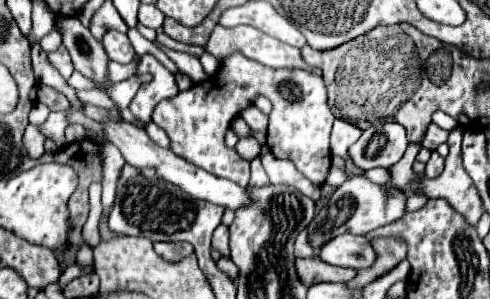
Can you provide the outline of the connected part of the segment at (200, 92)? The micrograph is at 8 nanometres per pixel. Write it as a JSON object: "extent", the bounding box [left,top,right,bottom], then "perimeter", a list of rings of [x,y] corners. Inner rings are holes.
{"extent":[152,53,336,187],"perimeter":[[[232,53],[222,59],[218,71],[208,81],[196,83],[188,91],[160,101],[152,113],[152,121],[166,131],[172,141],[172,151],[178,157],[212,175],[226,177],[240,187],[246,187],[250,179],[250,162],[248,164],[234,154],[234,148],[226,146],[224,135],[240,111],[250,107],[258,95],[272,101],[268,125],[270,151],[278,159],[290,159],[302,175],[306,175],[312,183],[322,185],[330,169],[330,129],[336,117],[328,107],[322,77],[312,71],[272,69],[246,59],[242,53]]]}

